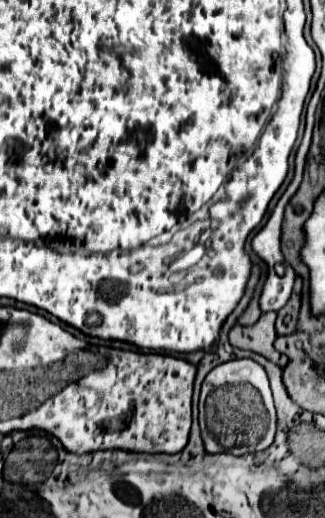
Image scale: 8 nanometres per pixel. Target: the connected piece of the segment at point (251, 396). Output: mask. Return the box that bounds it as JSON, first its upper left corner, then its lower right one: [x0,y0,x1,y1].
[200,358,276,454]

